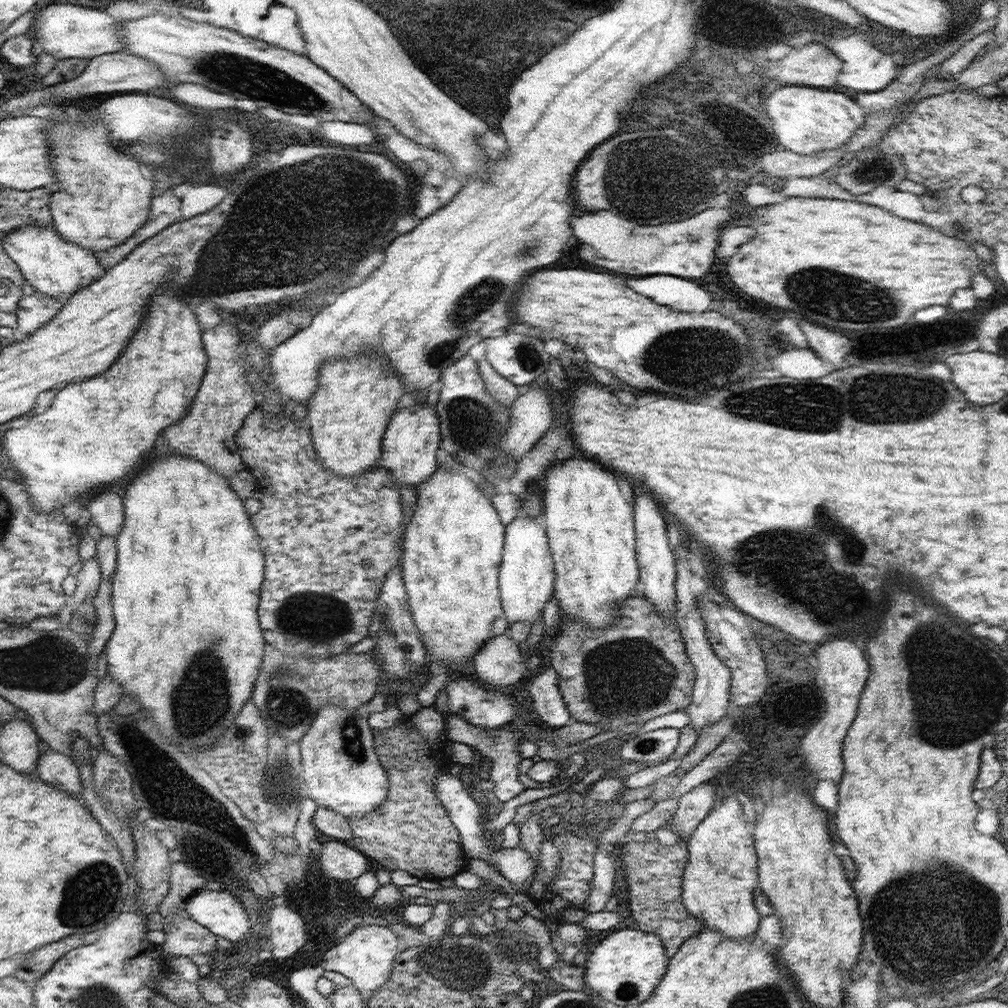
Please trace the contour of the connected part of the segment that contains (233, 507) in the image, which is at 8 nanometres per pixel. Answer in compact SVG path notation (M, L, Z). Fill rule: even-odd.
M170 454L166 460L158 458L148 470L148 474L140 474L136 476L136 482L134 480L130 482L123 501L125 521L122 530L115 537L117 566L112 579L111 598L115 628L105 646L108 661L107 672L120 684L123 694L132 695L140 706L146 709L146 714L151 717L155 727L163 736L170 740L170 744L182 746L182 752L188 756L192 752L198 752L200 748L213 746L218 738L222 738L232 726L244 705L251 700L254 684L265 655L264 645L267 643L258 618L260 592L266 564L264 553L260 549L261 542L252 526L251 517L244 507L244 500L240 499L236 491L230 487L227 477L217 472L214 474L214 472L215 470L199 460L190 460L190 458Z

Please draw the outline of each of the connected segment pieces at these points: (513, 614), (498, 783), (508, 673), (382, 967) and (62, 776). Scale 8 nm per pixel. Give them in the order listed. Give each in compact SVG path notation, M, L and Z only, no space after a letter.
M520 512L515 519L505 526L505 541L503 544L503 554L501 556L501 566L499 570L499 590L501 605L506 616L508 625L524 623L533 628L534 625L541 625L541 618L546 608L546 602L550 600L554 591L555 567L550 555L550 547L543 516L526 516Z
M448 713L444 718L446 724L445 733L448 739L452 742L467 744L473 750L479 750L482 755L492 760L492 767L489 769L489 780L494 783L493 793L496 799L501 802L507 802L527 789L518 780L518 776L520 775L519 764L523 758L520 756L519 751L521 745L520 738L518 737L518 733L514 731L515 727L512 723L499 726L498 728L480 728L466 722L464 718L457 714Z
M506 633L489 638L473 656L474 678L490 688L506 688L520 682L526 674L526 663L520 657L520 647Z
M362 925L353 929L342 942L332 947L322 963L325 970L344 974L362 994L369 998L377 989L386 984L391 977L393 964L399 953L399 940L389 927L383 925Z
M51 748L42 754L39 753L36 775L58 790L81 798L81 774L73 757L60 754Z

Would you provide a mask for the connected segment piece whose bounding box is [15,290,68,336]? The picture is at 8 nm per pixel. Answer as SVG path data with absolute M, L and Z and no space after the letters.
M35 290L29 296L23 295L19 300L17 311L17 326L28 336L47 322L50 322L68 301L68 296L52 298L43 292Z

